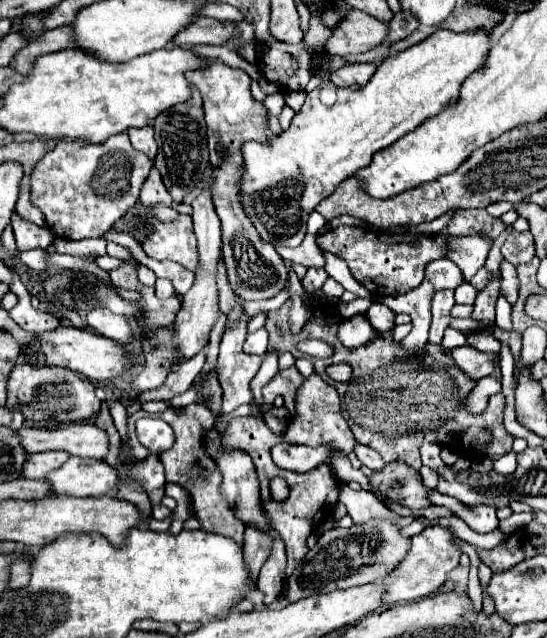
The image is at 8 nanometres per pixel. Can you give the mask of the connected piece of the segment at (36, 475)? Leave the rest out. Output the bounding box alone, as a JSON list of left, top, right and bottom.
[22,451,70,479]

